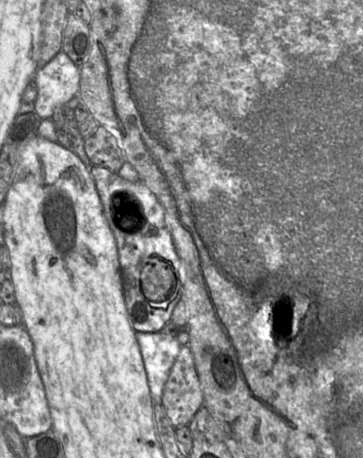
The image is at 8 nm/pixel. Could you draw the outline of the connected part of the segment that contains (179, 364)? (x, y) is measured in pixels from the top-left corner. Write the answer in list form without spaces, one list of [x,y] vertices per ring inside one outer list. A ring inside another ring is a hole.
[[[182,346],[165,384],[161,404],[172,426],[188,426],[203,407],[203,392],[192,352]]]

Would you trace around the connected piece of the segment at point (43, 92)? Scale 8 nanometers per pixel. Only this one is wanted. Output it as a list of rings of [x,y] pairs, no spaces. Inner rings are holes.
[[[60,51],[47,64],[40,66],[33,83],[37,87],[34,111],[41,119],[51,119],[55,110],[78,97],[79,67]]]

